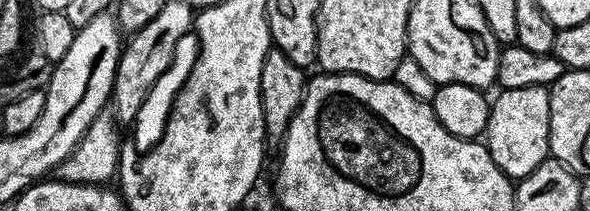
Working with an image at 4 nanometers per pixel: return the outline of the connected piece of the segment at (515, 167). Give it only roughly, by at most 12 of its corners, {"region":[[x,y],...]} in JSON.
{"region":[[499,89],[485,144],[512,179],[548,160],[549,92]]}

